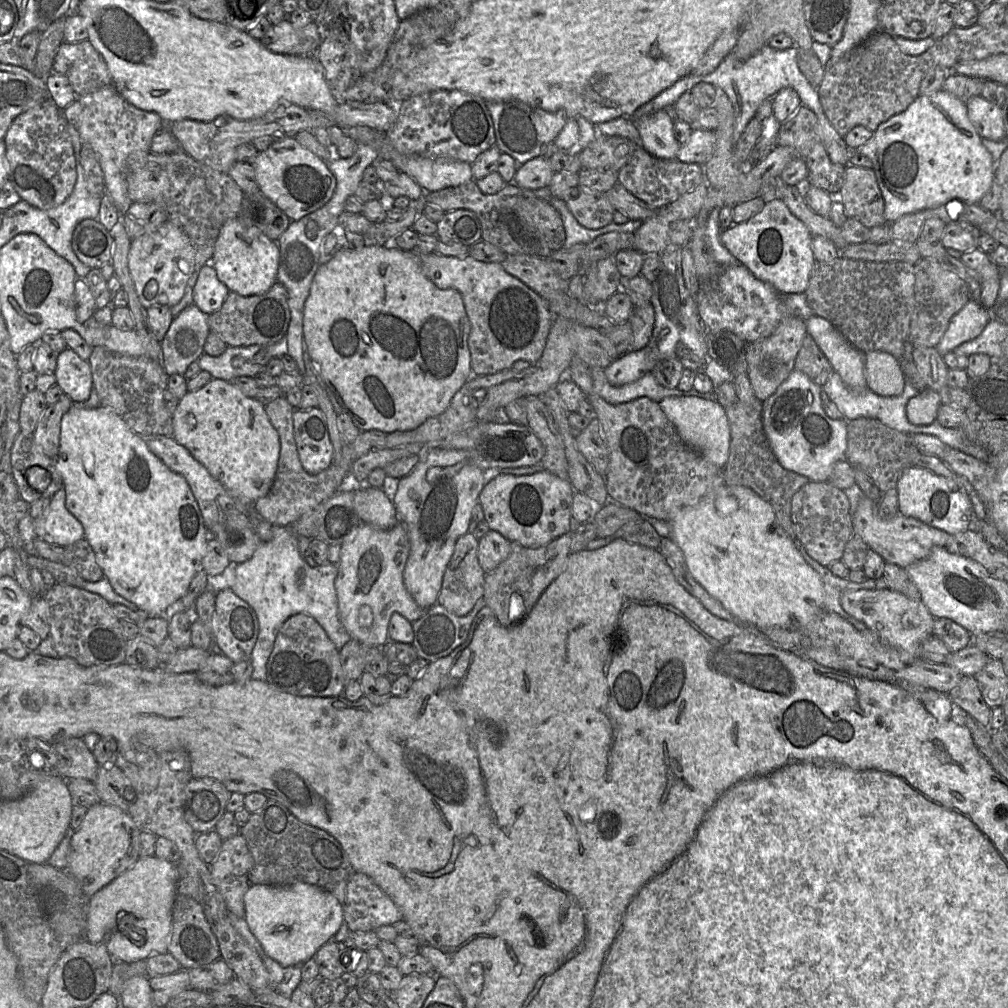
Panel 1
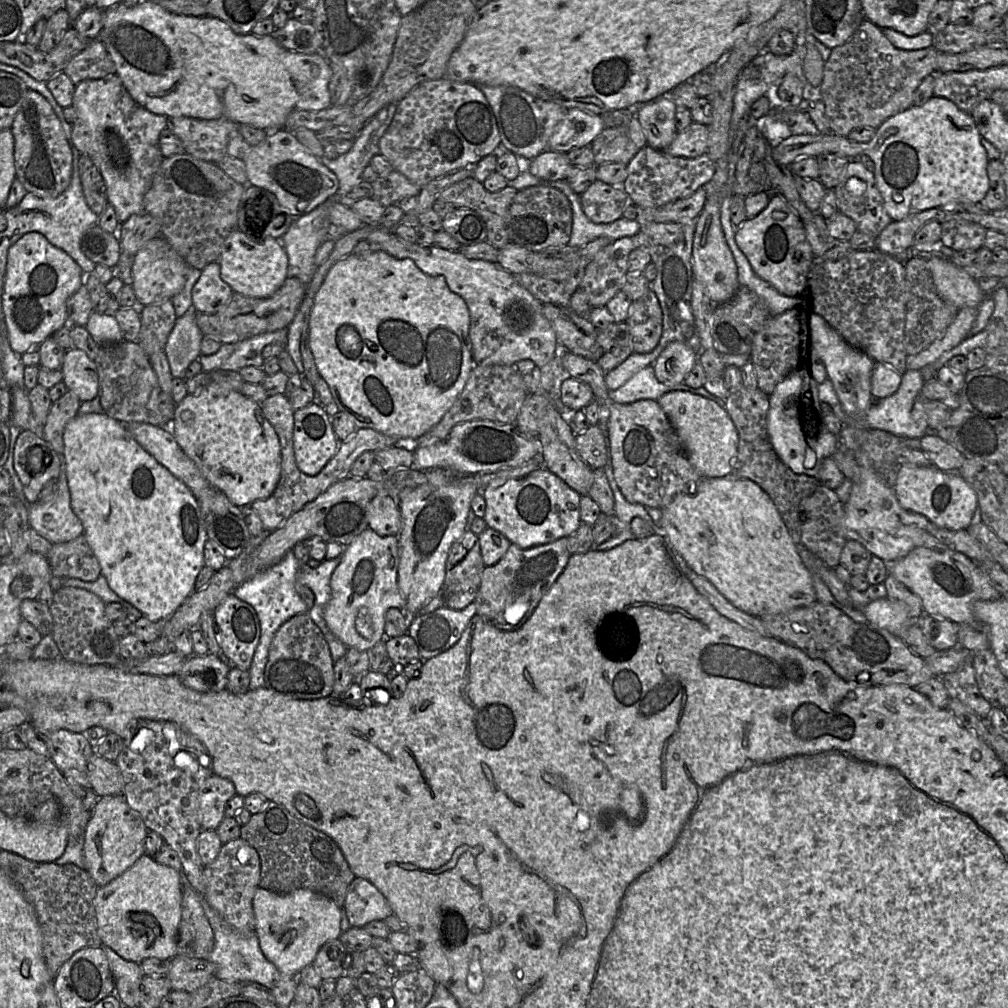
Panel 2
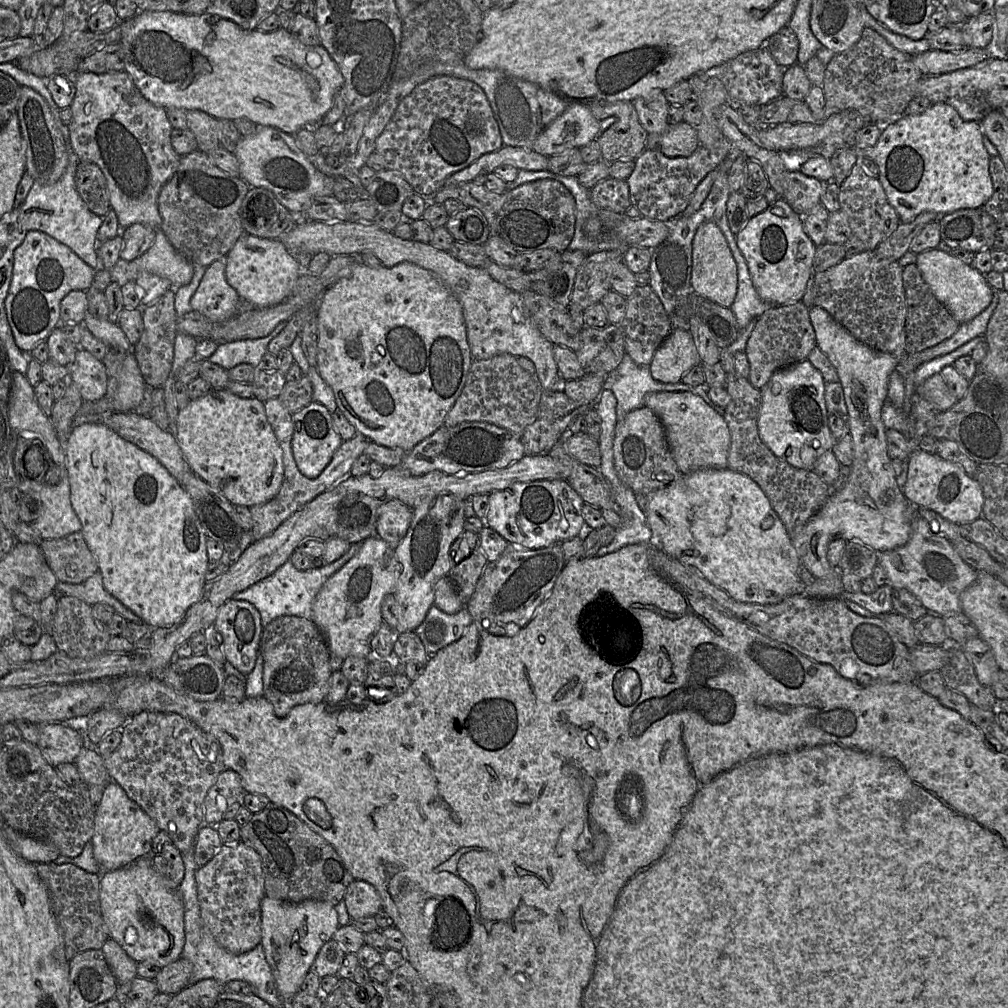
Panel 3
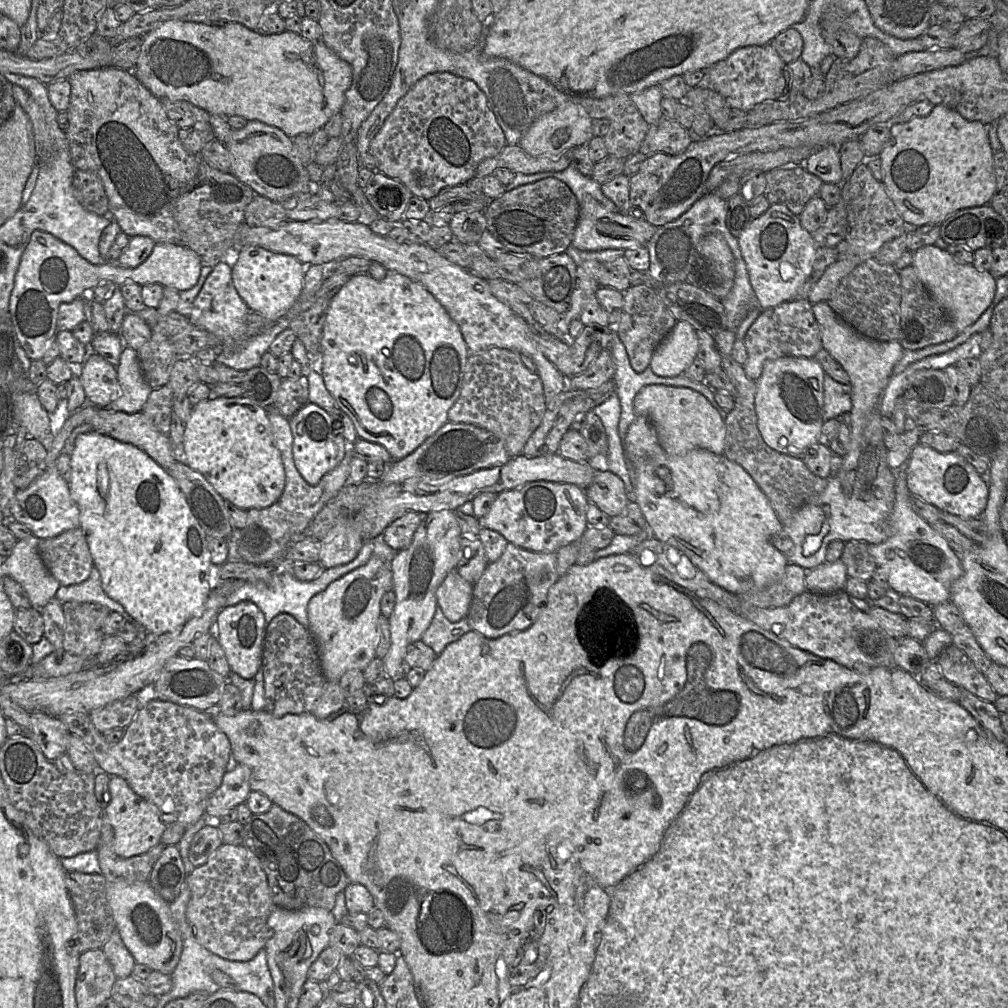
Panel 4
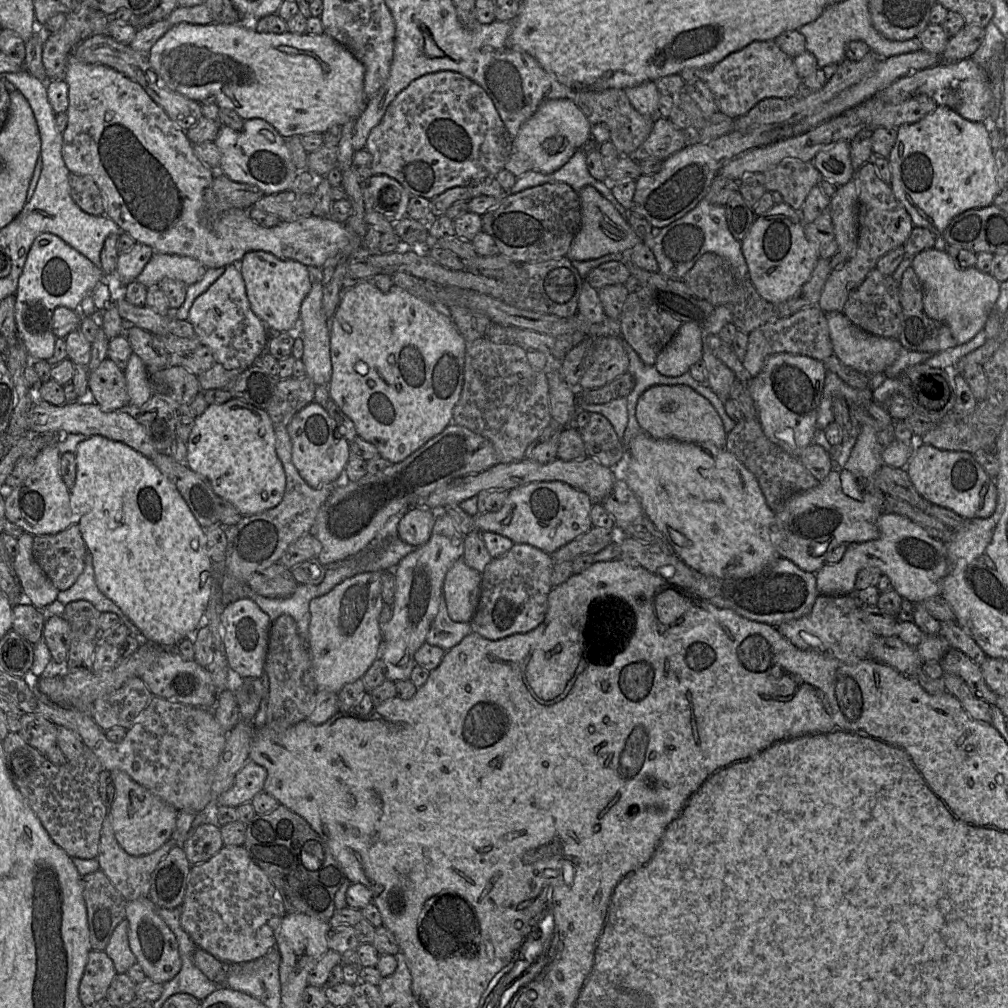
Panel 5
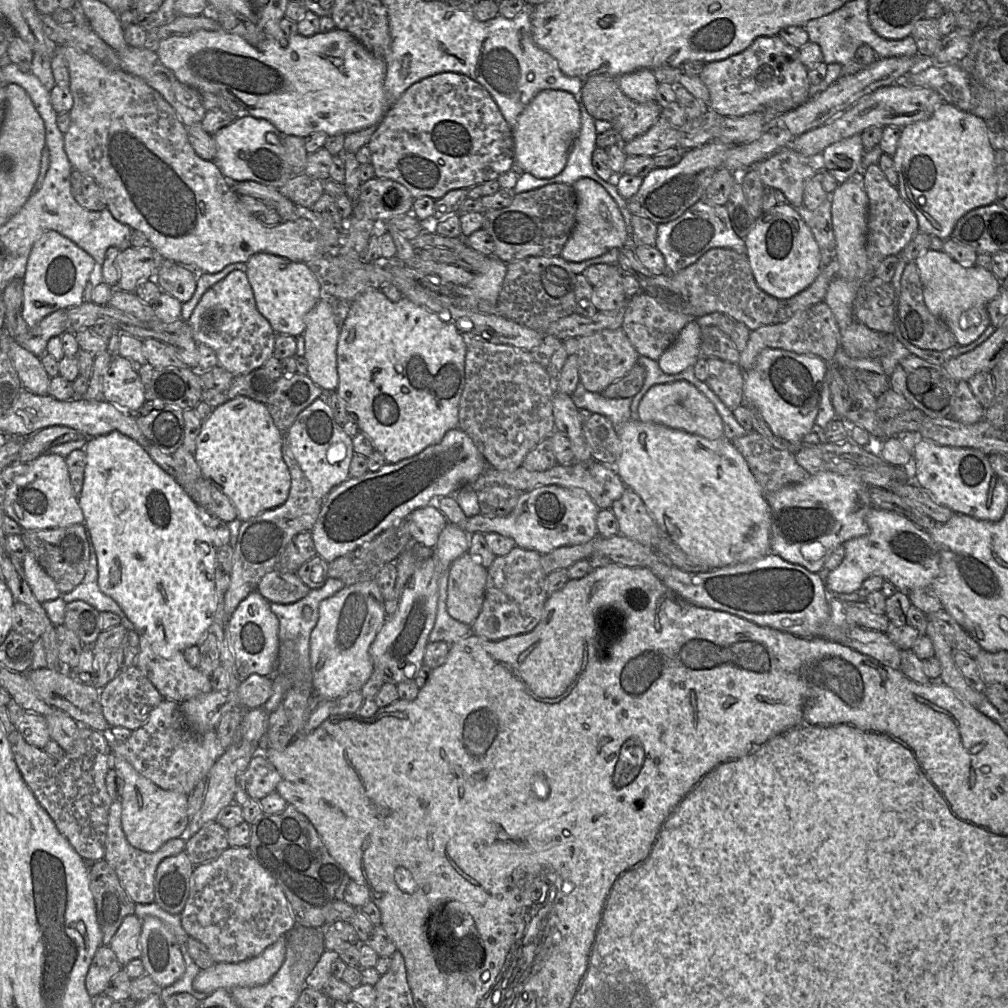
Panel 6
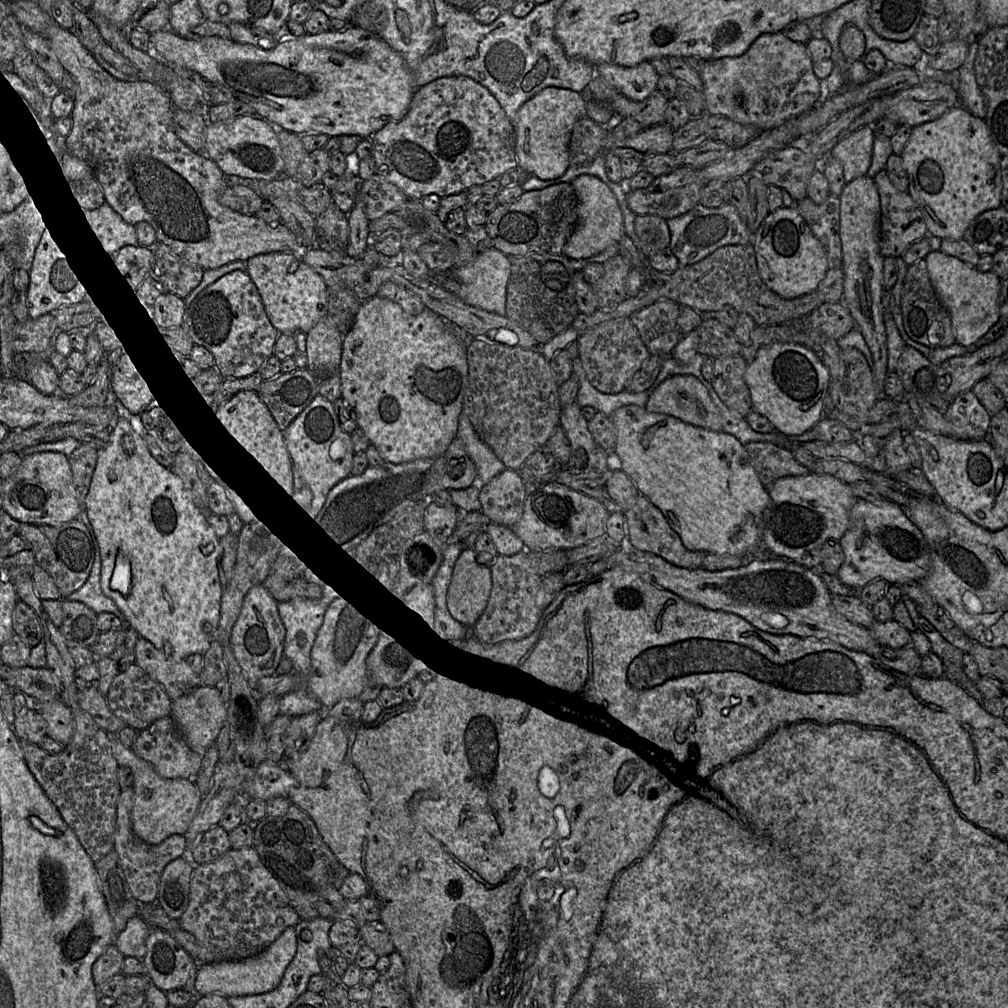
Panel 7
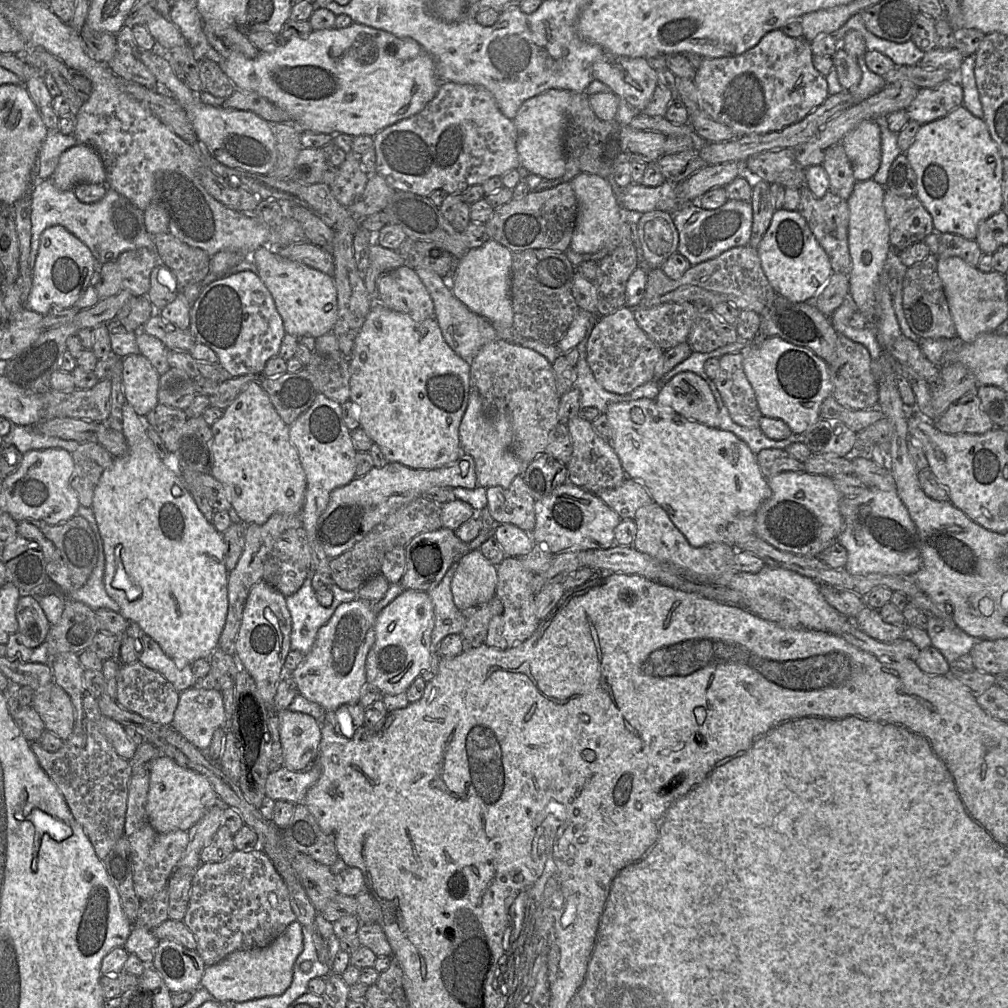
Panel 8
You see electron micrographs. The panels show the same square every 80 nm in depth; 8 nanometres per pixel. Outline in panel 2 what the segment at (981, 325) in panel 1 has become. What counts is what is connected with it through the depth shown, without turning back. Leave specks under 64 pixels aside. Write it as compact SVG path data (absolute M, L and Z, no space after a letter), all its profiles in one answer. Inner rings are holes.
M978 307L960 309L955 320L942 338L936 340L919 354L908 357L907 369L921 370L925 366L934 363L945 352L960 345L969 337L977 314Z

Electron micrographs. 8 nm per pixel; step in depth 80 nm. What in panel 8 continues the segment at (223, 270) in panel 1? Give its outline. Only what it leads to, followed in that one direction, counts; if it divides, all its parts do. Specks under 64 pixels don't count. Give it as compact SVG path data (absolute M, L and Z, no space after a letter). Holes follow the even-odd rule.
M261 246L251 255L261 278L275 302L285 332L297 338L317 338L332 332L337 320L337 290L334 277L311 268L301 262L281 256L270 246Z

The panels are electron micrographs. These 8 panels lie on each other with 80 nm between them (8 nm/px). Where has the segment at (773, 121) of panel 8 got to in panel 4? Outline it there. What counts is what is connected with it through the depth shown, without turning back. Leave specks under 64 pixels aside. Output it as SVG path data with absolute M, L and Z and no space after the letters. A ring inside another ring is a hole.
M770 43L739 48L725 59L701 71L705 72L708 88L719 93L731 109L749 111L765 100L776 99L791 91L788 64Z

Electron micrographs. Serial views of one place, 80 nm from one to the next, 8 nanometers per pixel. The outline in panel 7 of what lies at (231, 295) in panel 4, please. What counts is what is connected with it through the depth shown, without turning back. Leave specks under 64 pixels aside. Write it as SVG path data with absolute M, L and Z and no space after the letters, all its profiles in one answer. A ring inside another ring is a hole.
M234 270L231 271L219 279L217 279L212 284L205 287L198 296L193 300L190 304L189 308L186 310L183 326L186 328L189 337L193 341L195 345L203 346L207 350L209 350L214 358L215 358L215 368L221 374L221 376L225 379L227 378L244 378L250 376L251 374L260 371L264 362L273 355L275 342L277 340L278 335L280 332L272 325L270 322L261 299L261 296L258 292L258 289L254 282L252 281L251 277L246 271L242 270Z

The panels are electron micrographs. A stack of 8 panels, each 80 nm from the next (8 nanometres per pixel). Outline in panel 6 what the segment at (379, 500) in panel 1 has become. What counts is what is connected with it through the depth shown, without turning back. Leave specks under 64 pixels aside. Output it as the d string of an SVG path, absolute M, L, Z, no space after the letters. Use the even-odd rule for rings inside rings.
M431 505L414 510L408 518L412 539L427 547L436 545L441 531L449 523L441 510Z

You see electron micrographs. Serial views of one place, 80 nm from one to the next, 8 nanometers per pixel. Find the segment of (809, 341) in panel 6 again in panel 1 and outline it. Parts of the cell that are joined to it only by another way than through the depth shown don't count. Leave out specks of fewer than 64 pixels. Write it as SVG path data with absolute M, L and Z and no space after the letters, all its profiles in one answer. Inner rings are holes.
M797 315L785 317L768 337L749 343L747 350L748 377L755 396L766 400L793 371L796 356L807 334L806 322Z

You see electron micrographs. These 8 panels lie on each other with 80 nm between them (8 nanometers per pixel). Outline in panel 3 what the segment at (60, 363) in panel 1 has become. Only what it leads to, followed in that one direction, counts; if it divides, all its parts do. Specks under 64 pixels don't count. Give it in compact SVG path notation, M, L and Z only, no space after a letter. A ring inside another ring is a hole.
M80 347L69 366L68 381L76 385L84 401L98 401L104 398L107 392L108 376L105 365Z

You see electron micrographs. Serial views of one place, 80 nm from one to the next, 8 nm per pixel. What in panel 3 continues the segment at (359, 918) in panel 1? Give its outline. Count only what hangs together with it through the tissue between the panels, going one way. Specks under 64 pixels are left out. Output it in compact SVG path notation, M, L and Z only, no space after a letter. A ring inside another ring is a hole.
M353 880L347 888L344 902L352 919L373 917L383 909L378 892L370 883L364 880Z

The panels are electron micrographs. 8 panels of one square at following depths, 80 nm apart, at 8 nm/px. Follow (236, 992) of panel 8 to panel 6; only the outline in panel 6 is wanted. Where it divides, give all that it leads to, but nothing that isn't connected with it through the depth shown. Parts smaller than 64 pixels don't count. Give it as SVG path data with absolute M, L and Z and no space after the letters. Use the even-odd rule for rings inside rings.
M281 936L268 946L260 955L237 963L217 962L206 969L200 969L193 980L193 988L199 992L211 994L217 989L230 990L235 987L264 985L279 970L286 956L286 936Z

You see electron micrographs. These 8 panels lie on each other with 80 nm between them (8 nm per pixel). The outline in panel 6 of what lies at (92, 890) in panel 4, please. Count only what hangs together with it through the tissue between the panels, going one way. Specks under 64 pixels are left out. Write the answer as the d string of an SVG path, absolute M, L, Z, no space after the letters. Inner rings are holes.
M101 859L89 868L90 890L93 894L97 921L103 946L108 946L126 916L135 913L136 904L130 899L114 869Z

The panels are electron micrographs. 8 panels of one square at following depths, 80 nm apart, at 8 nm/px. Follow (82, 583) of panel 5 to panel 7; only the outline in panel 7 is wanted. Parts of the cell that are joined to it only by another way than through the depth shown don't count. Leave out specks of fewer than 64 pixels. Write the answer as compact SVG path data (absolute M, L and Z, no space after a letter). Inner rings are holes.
M81 509L77 519L80 520L90 532L93 548L95 551L95 557L93 566L86 582L78 590L67 596L66 599L71 601L80 601L91 608L96 614L101 612L113 613L122 619L122 621L124 621L126 624L128 624L123 613L115 604L115 602L109 597L105 596L101 589L101 558L99 547L93 531L93 527L84 509Z

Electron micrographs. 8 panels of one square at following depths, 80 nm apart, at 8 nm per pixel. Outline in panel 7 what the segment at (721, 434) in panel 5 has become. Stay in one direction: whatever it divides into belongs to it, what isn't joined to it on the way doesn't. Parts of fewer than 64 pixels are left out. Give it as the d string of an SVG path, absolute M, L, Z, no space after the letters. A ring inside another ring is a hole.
M675 375L664 380L649 396L644 408L651 413L675 417L685 423L710 431L722 431L720 412L706 387L693 375Z

